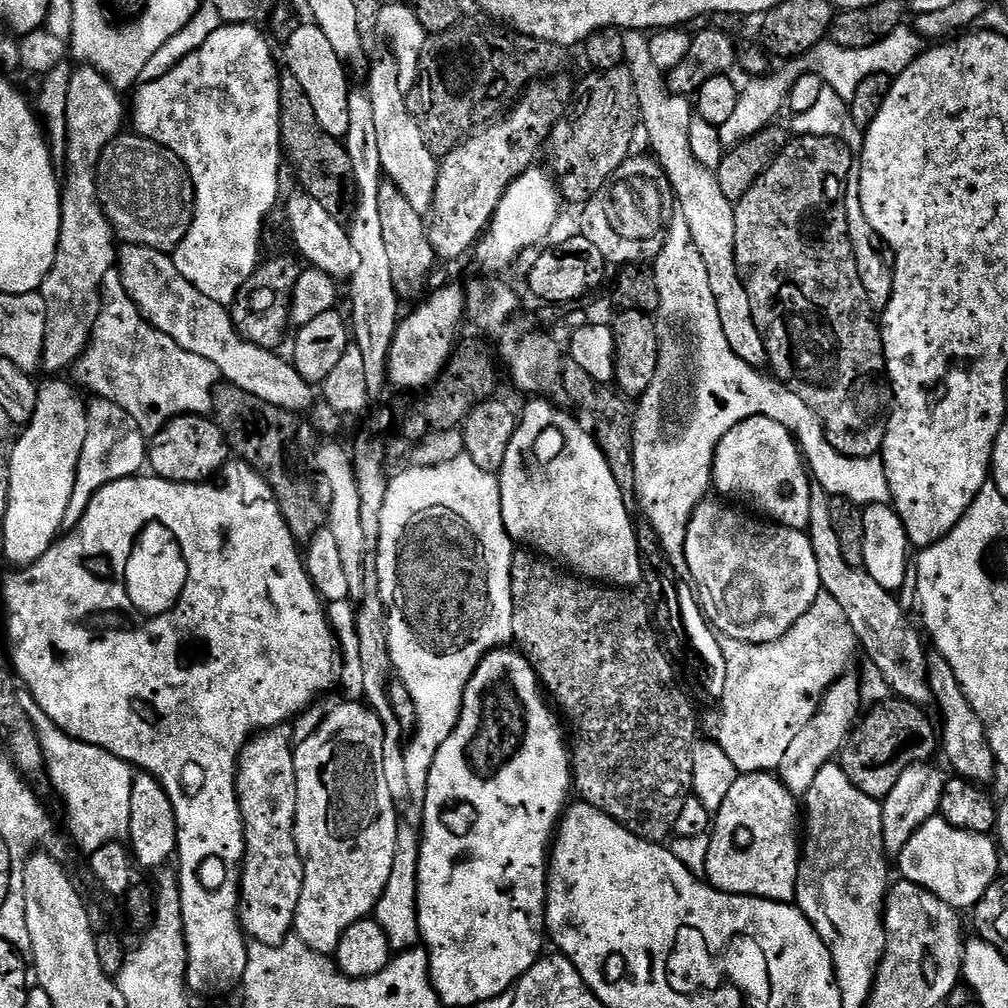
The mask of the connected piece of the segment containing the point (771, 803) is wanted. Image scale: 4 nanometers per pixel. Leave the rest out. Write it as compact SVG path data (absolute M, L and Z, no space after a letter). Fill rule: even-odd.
M749 772L747 774L737 775L734 786L730 786L730 794L726 794L726 802L722 802L722 806L719 810L714 813L714 820L716 820L716 825L713 826L712 832L710 831L710 839L708 841L708 853L706 854L706 862L704 863L704 872L706 873L707 883L711 884L713 888L717 888L720 892L732 892L736 896L757 896L763 900L776 900L779 904L790 904L796 899L796 879L800 873L800 857L802 855L801 849L798 847L798 836L796 840L796 804L798 808L798 800L792 797L792 792L783 784L780 780L775 780L775 775L772 772Z

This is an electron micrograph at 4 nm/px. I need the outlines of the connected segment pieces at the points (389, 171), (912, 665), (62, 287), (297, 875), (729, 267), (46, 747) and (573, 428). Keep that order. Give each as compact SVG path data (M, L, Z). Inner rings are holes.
M376 48L369 53L369 69L366 73L366 91L374 110L374 126L378 126L378 154L383 175L396 184L417 210L428 210L435 197L439 168L437 153L433 152L424 140L424 131L413 111L408 108L407 95L400 90L398 64L395 56L387 48Z
M818 482L811 483L810 514L808 519L798 516L799 523L794 529L807 531L814 558L817 559L821 587L834 596L834 599L844 608L849 624L855 632L857 645L862 646L871 665L883 674L891 693L908 703L926 706L933 701L932 690L928 684L927 667L921 654L920 640L914 634L902 612L898 599L893 593L879 586L868 572L852 570L842 558L838 536L834 532L830 517L830 495ZM924 660L924 661L923 661ZM928 703L928 704L927 704Z
M81 65L77 67L78 69L70 78L68 82L68 88L66 90L66 95L56 92L56 88L58 86L57 82L54 80L55 77L47 77L47 80L42 88L42 92L38 98L38 102L36 101L36 108L43 120L46 134L49 138L49 145L56 150L59 148L64 149L64 154L66 156L66 162L69 166L68 168L68 184L66 180L66 185L63 187L61 193L61 201L60 201L60 237L58 238L58 250L56 251L56 257L54 258L54 266L49 270L46 274L46 278L44 279L43 284L40 285L38 291L45 298L45 344L44 344L44 357L42 368L45 372L48 371L48 374L60 374L60 372L65 368L65 370L71 369L75 364L76 360L79 359L81 355L84 353L84 349L88 346L88 341L92 339L92 327L96 324L96 319L98 318L100 304L101 304L101 284L103 282L104 277L106 276L106 272L110 271L110 269L117 263L118 260L118 240L112 231L112 223L108 221L108 215L104 213L104 208L100 205L99 199L96 195L96 185L94 183L94 168L97 163L100 161L100 156L104 152L104 148L106 145L110 143L110 141L116 139L118 135L121 133L122 128L120 128L120 124L125 123L126 120L126 106L124 106L121 102L123 100L121 95L117 92L115 87L109 83L97 69L93 68L90 65Z
M291 727L265 728L253 735L240 752L240 762L236 770L236 797L240 800L240 817L244 823L244 862L240 869L240 926L255 943L266 946L278 946L287 939L296 923L296 911L302 894L304 881L304 863L300 860L300 851L296 849L296 771L294 770L294 739Z
M625 31L624 41L624 64L634 78L643 131L648 131L648 140L652 143L651 151L655 159L659 160L661 169L665 173L668 171L668 176L672 179L672 188L676 191L677 202L680 203L678 212L689 223L694 246L698 246L698 254L702 254L702 262L706 262L706 274L710 277L710 290L714 290L714 302L718 306L722 334L726 334L730 350L734 350L734 354L738 354L742 362L752 368L763 369L768 364L768 352L752 317L750 298L746 294L744 279L740 277L733 248L736 209L733 201L728 200L726 194L722 194L722 186L718 186L715 171L700 164L691 152L688 129L694 117L693 101L687 96L679 96L669 88L666 72L653 61L650 40L643 31Z
M27 690L21 691L19 697L22 710L26 710L36 733L40 735L46 776L49 781L52 779L57 794L64 799L64 808L68 811L68 828L77 846L84 854L91 854L102 846L127 837L134 779L130 765L98 746L65 734L57 724L50 722L50 718L37 706L36 699Z
M544 398L531 399L524 412L521 411L516 432L510 446L506 446L506 462L502 462L498 473L502 522L517 545L527 546L533 553L559 562L589 581L632 590L646 576L645 569L640 569L636 528L628 517L624 492L612 473L613 465L606 462L595 435L581 424Z

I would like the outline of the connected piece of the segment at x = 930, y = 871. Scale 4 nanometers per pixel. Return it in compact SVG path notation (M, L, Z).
M933 818L926 821L901 849L898 863L899 875L925 892L934 894L942 902L957 910L975 909L976 903L996 883L1001 853L991 835L983 832L967 832L950 826L950 822Z

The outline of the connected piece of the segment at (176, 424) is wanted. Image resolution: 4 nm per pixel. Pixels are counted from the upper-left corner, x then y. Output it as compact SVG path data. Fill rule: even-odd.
M176 416L151 437L146 448L146 460L151 471L163 480L172 480L176 484L198 484L213 479L212 475L227 462L230 457L228 439L224 431L216 425L215 419L208 416Z

